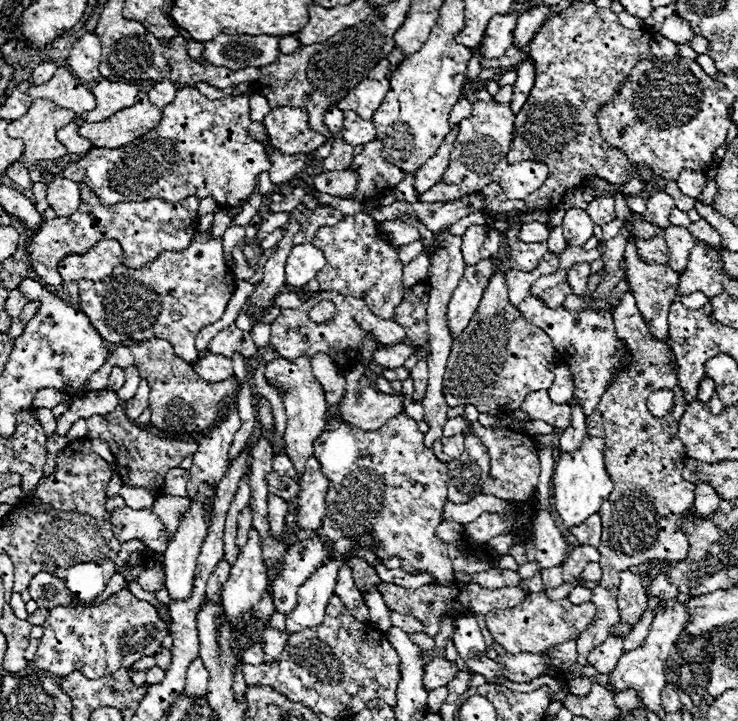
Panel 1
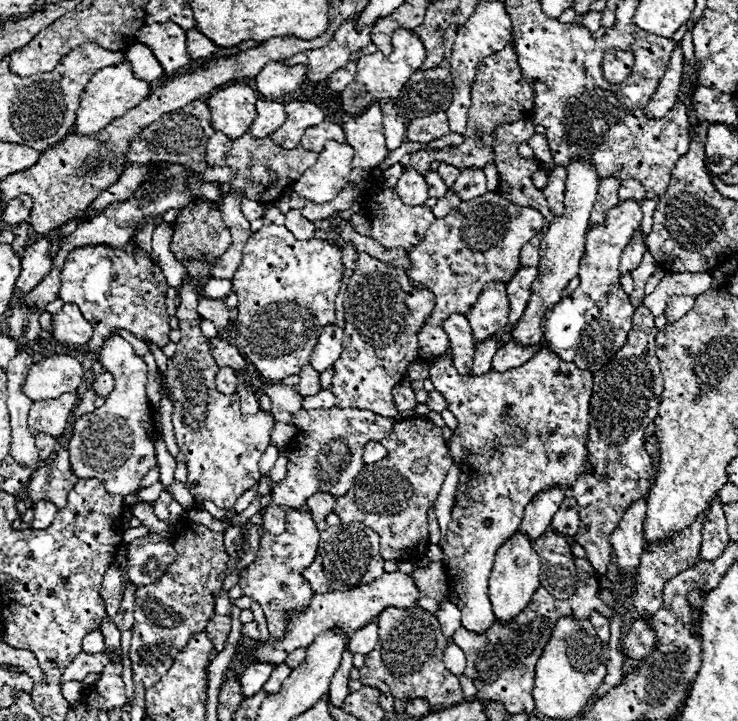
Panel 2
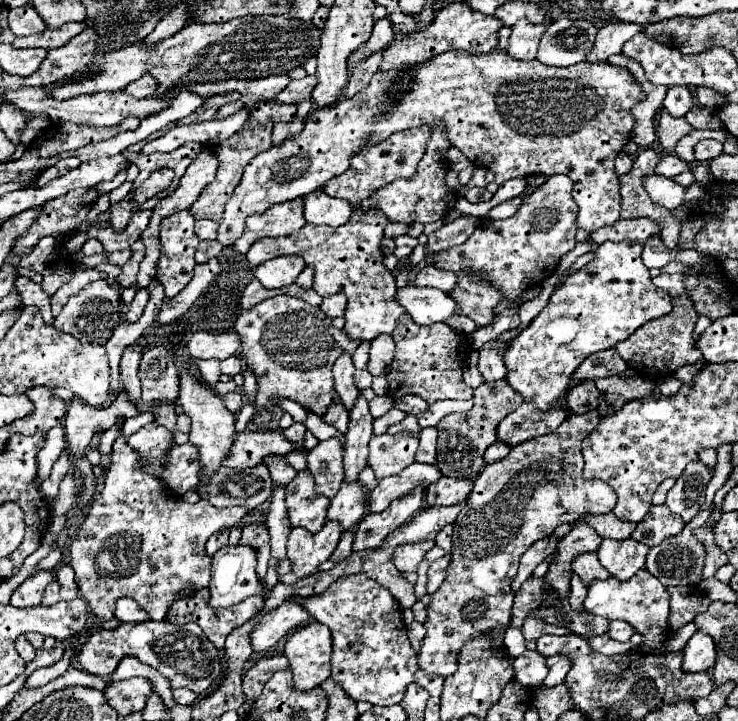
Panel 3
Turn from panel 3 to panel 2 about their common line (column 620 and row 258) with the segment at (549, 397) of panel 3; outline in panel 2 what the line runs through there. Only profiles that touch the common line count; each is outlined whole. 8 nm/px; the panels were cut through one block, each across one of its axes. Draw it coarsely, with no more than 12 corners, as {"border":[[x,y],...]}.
{"border":[[270,206],[232,280],[236,346],[300,374],[334,324],[342,254]]}

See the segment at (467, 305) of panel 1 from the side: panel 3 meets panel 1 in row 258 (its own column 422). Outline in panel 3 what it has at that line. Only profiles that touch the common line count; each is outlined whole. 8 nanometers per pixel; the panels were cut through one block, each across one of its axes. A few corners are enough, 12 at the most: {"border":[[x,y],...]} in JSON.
{"border":[[424,490],[396,498],[356,526],[352,550],[380,546],[420,510]]}

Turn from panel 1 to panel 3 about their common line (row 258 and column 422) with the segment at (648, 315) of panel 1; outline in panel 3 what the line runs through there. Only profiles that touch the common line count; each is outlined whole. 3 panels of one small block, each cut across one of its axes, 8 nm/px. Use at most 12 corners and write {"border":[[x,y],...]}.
{"border":[[420,622],[408,626],[408,638],[416,654],[420,652],[426,634]]}

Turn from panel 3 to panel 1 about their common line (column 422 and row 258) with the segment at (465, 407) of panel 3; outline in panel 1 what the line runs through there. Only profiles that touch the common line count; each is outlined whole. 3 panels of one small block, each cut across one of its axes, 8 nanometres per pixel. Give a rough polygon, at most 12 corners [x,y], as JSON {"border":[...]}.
{"border":[[422,252],[404,264],[404,284],[410,288],[428,278],[428,256]]}

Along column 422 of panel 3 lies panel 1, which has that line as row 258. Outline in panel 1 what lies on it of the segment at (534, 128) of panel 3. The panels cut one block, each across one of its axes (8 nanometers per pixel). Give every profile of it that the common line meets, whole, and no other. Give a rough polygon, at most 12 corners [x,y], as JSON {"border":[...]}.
{"border":[[100,240],[84,254],[58,262],[62,286],[76,298],[76,284],[102,280],[124,250],[118,240]]}

